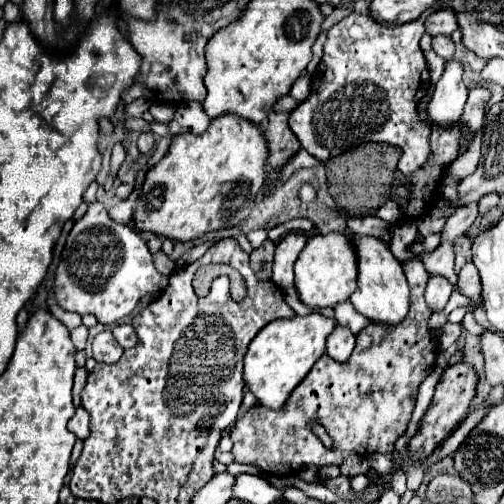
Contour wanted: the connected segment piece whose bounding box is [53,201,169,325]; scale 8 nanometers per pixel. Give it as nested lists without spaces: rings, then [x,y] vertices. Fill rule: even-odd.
[[[91,203],[87,213],[75,221],[61,261],[55,269],[53,293],[65,311],[79,315],[91,313],[103,325],[119,323],[127,317],[139,299],[149,293],[159,293],[169,285],[169,279],[153,267],[153,257],[145,241],[131,227],[109,219],[101,203]]]

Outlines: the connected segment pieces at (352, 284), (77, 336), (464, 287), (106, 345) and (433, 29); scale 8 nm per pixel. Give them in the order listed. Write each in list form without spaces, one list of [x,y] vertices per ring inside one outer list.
[[[343,233],[309,237],[307,245],[303,247],[295,263],[295,289],[299,293],[301,303],[305,303],[311,311],[317,311],[317,309],[335,307],[337,303],[347,301],[351,293],[357,289],[355,263],[357,261],[353,255],[351,239],[347,239]]]
[[[81,325],[81,327],[73,329],[73,331],[71,331],[71,339],[73,339],[73,345],[75,345],[77,349],[85,349],[85,343],[87,343],[87,327]]]
[[[467,263],[467,265],[461,269],[457,289],[459,289],[459,293],[463,293],[465,297],[471,299],[471,307],[473,307],[473,309],[479,305],[481,285],[479,285],[479,275],[477,275],[477,269],[473,267],[473,263]]]
[[[101,331],[93,339],[93,359],[103,363],[117,363],[123,355],[123,347],[115,341],[111,331]]]
[[[449,7],[431,13],[429,19],[425,21],[425,31],[431,35],[439,35],[439,33],[451,35],[455,29],[457,29],[457,17]]]

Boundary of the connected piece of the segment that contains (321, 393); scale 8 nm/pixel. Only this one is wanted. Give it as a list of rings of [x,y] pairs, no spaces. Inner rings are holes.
[[[413,257],[403,263],[403,273],[407,277],[407,283],[411,287],[411,307],[407,317],[399,325],[383,325],[383,323],[371,323],[363,327],[357,333],[357,345],[351,353],[351,357],[345,363],[333,361],[329,355],[323,355],[315,365],[313,371],[305,377],[305,383],[293,391],[289,397],[289,403],[281,407],[281,411],[265,411],[265,407],[255,405],[251,407],[233,427],[231,441],[233,441],[233,455],[237,463],[249,463],[259,467],[265,473],[271,475],[291,475],[297,473],[305,465],[341,465],[347,455],[391,455],[395,449],[395,441],[405,435],[413,407],[417,397],[419,383],[433,371],[439,345],[429,329],[429,317],[431,311],[423,299],[425,285],[429,279],[429,273],[423,267],[423,261],[419,257]],[[317,421],[325,427],[325,431],[333,437],[333,447],[327,449],[317,439],[317,435],[311,431],[311,423]]]

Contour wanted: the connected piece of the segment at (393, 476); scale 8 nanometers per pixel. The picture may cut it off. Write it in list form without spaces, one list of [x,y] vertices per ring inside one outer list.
[[[391,471],[391,473],[389,473],[389,477],[390,486],[397,494],[400,495],[400,497],[402,497],[407,490],[406,475],[403,475],[403,473],[399,473],[399,471],[397,471],[397,473],[395,473],[395,471]]]

